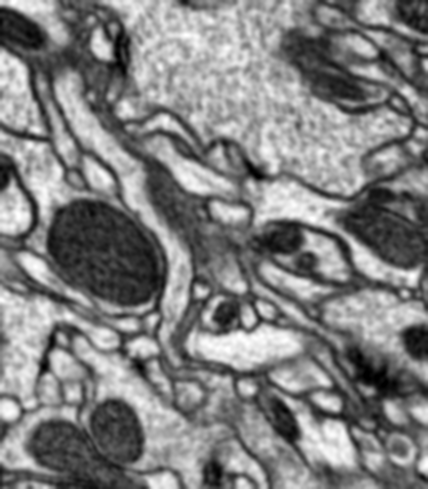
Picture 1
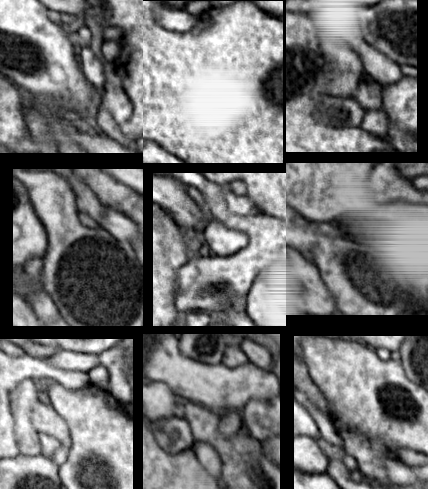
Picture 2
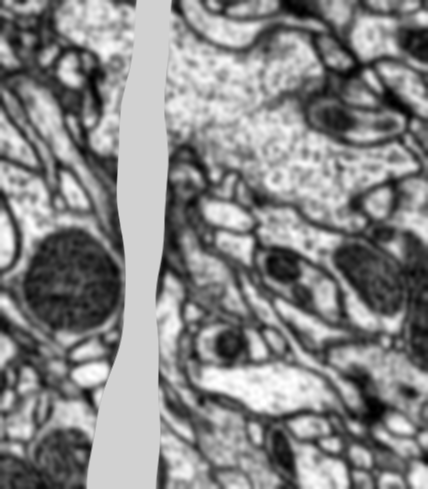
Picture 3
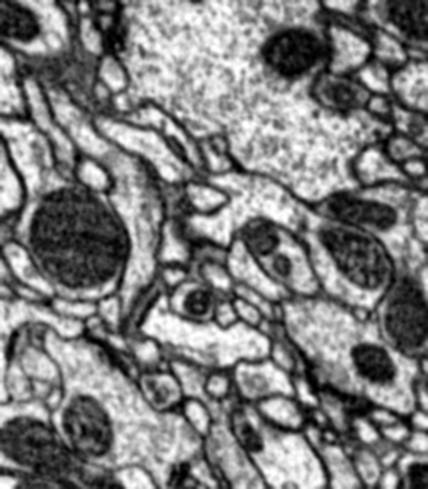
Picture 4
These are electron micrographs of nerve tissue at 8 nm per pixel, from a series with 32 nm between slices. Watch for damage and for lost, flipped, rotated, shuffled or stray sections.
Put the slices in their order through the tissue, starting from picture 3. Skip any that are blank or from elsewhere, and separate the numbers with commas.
3, 1, 4, 2

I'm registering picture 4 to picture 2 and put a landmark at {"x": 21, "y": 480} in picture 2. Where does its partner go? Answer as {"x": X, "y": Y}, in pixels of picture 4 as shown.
{"x": 13, "y": 425}

